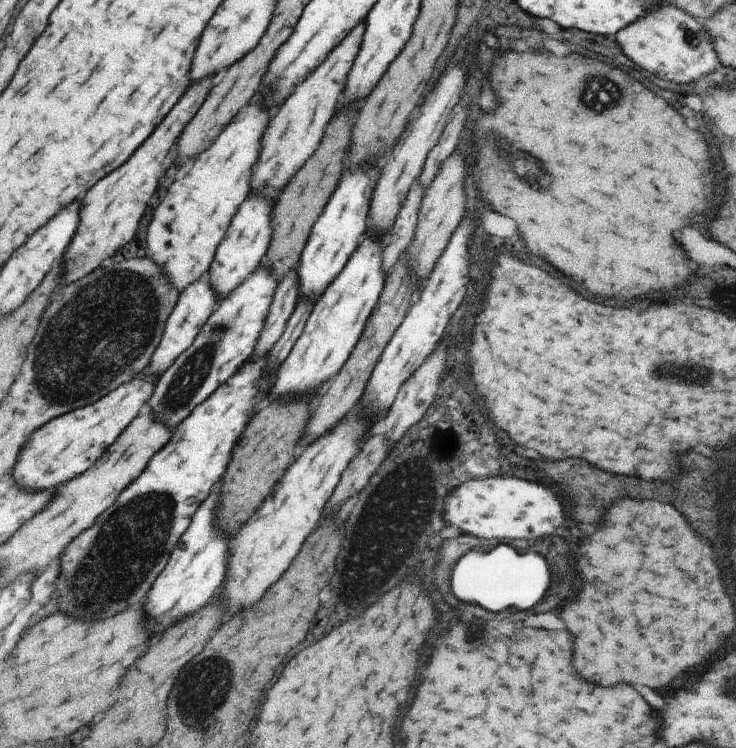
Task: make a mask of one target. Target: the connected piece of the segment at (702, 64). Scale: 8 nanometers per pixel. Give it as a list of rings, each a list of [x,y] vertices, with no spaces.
[[[665,1],[659,3],[657,8],[649,9],[639,20],[632,22],[615,36],[619,38],[619,46],[631,60],[665,80],[691,84],[707,76],[719,63],[709,33],[701,20]]]

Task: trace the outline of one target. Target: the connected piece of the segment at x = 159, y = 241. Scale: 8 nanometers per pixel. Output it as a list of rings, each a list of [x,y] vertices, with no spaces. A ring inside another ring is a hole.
[[[250,103],[245,108],[243,119],[232,122],[224,130],[225,134],[217,139],[213,146],[205,151],[205,154],[194,160],[192,168],[183,178],[170,186],[163,202],[160,202],[159,208],[153,212],[155,218],[149,223],[149,230],[147,230],[149,232],[149,238],[147,238],[149,256],[153,258],[153,262],[157,262],[163,268],[163,272],[166,272],[166,276],[173,281],[180,293],[210,272],[216,260],[218,248],[225,235],[228,234],[233,219],[236,218],[241,205],[250,196],[252,172],[262,149],[261,140],[267,130],[265,126],[267,122],[271,122],[269,110],[265,110],[261,104]]]

